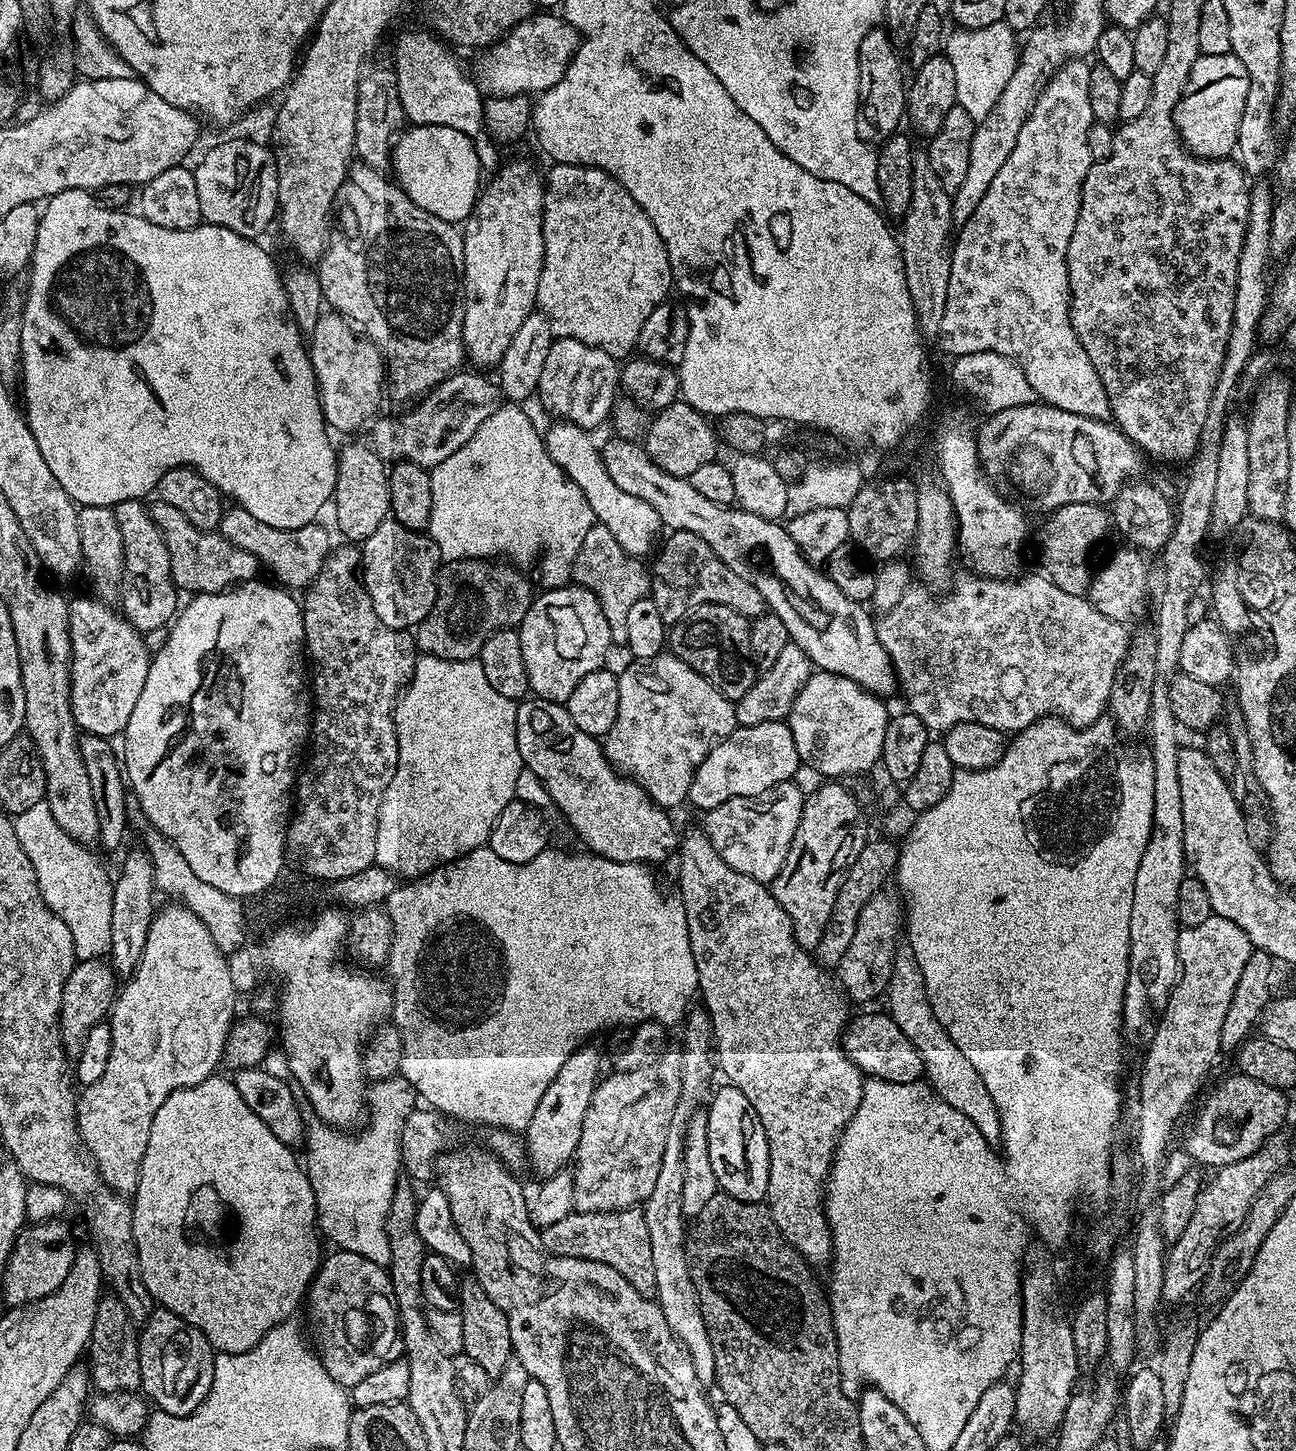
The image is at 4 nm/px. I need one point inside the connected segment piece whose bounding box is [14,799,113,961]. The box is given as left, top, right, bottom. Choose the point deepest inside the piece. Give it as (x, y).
(73, 884)

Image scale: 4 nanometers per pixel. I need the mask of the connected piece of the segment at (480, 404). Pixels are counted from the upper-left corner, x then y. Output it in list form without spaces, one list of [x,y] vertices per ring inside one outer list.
[[[476,370],[464,371],[453,372],[423,399],[413,403],[409,412],[404,412],[401,416],[381,415],[371,425],[370,445],[373,451],[385,462],[409,460],[431,470],[446,462],[450,454],[466,446],[466,442],[474,438],[478,426],[482,426],[482,422],[486,422],[486,418],[490,418],[490,414],[500,408],[502,395],[500,386],[491,379],[488,381],[484,377],[487,375]]]

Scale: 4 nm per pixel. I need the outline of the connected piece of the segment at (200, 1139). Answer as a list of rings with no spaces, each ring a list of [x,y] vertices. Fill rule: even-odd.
[[[221,1074],[207,1076],[198,1086],[190,1086],[170,1094],[162,1106],[158,1106],[158,1114],[154,1114],[154,1126],[150,1126],[150,1142],[146,1142],[146,1154],[142,1154],[140,1177],[134,1195],[131,1197],[132,1229],[134,1242],[138,1246],[138,1266],[142,1270],[142,1282],[146,1282],[149,1297],[167,1312],[178,1314],[190,1326],[202,1330],[217,1353],[235,1352],[254,1347],[267,1332],[285,1323],[296,1307],[301,1307],[308,1286],[320,1268],[322,1237],[316,1222],[316,1203],[314,1190],[308,1181],[308,1173],[296,1161],[296,1156],[289,1145],[282,1143],[270,1132],[270,1126],[242,1102],[242,1094],[238,1094],[235,1083]],[[188,1179],[188,1188],[176,1188]]]

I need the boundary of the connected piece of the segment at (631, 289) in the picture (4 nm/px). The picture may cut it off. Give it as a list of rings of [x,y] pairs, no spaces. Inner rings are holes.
[[[553,163],[551,167],[543,181],[544,261],[536,303],[548,320],[553,337],[586,342],[586,346],[606,350],[617,362],[623,361],[637,351],[646,318],[669,299],[668,291],[673,291],[666,246],[642,206],[630,198],[628,191],[609,172],[585,168],[583,164]]]

